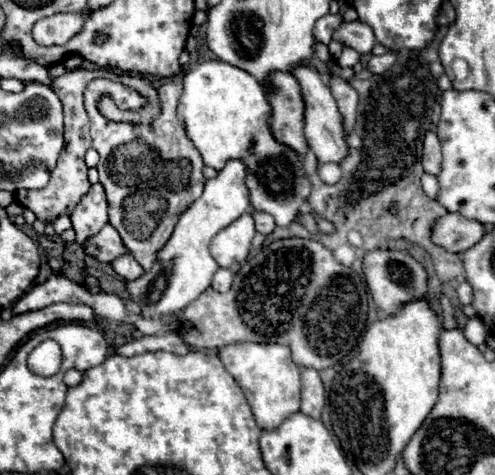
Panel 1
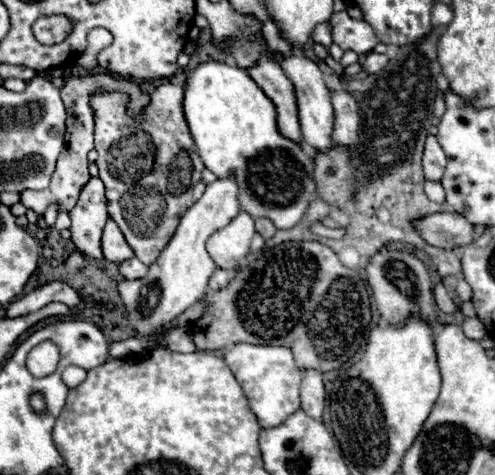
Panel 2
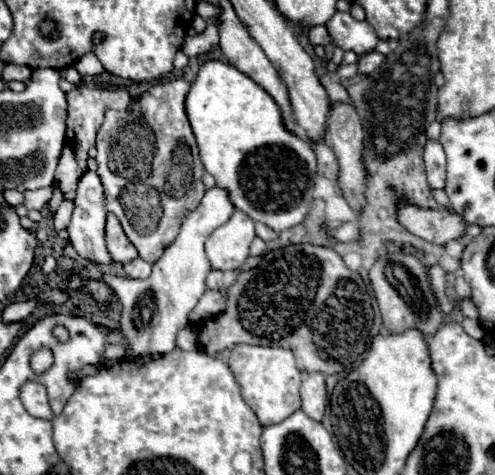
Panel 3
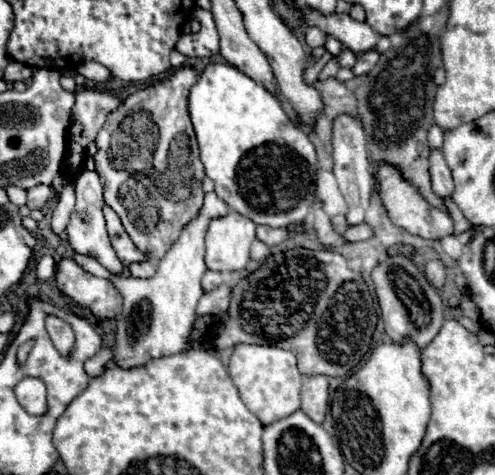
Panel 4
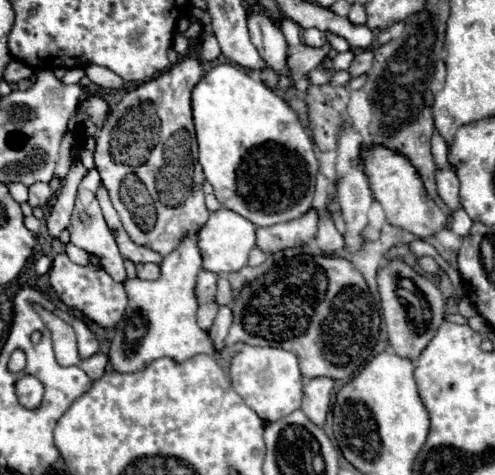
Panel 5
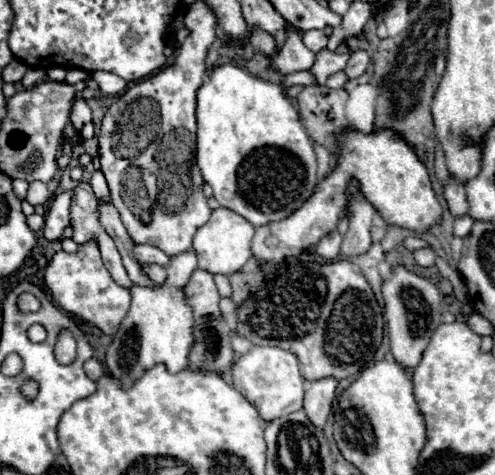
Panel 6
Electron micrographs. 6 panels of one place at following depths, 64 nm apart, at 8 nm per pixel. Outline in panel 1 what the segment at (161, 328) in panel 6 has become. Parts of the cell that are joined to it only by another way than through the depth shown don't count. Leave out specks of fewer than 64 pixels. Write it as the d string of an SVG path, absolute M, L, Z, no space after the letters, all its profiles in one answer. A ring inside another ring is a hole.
M228 160L226 166L216 174L216 178L206 180L202 196L186 212L180 214L178 224L170 240L158 252L152 270L134 282L128 282L130 298L140 304L142 316L160 318L180 312L210 286L218 264L208 252L208 242L214 234L218 234L222 228L240 218L246 210L250 210L246 174L248 168L242 160Z

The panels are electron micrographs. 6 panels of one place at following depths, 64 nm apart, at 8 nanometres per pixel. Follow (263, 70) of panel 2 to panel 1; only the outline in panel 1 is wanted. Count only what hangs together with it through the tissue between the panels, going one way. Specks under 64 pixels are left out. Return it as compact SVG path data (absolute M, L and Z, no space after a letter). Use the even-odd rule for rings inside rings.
M284 72L272 74L272 84L278 86L278 92L268 100L272 106L272 136L304 158L308 142L304 138L304 98L300 84L292 74Z

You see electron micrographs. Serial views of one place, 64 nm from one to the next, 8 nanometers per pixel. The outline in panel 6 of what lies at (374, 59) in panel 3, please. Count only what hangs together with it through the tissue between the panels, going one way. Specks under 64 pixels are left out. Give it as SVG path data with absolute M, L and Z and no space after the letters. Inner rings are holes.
M356 50L356 52L352 52L352 58L344 72L348 78L358 78L368 70L368 66L370 66L370 54L364 50Z

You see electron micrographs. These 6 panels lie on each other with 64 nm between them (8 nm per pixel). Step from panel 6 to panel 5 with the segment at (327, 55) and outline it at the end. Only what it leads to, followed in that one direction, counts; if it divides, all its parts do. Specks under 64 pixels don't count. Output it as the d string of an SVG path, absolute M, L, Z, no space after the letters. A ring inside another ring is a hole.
M348 50L348 52L336 54L336 58L332 58L332 60L324 58L324 62L322 62L320 66L324 66L324 68L334 68L334 70L348 70L350 64L352 64L352 60L354 60L354 52Z

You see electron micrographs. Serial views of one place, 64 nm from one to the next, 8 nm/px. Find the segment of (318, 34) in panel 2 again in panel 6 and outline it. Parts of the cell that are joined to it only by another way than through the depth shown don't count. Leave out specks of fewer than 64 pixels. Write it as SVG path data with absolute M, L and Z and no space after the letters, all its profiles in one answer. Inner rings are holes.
M308 30L308 32L302 34L302 40L304 40L304 44L306 44L312 52L324 50L324 48L326 48L326 42L328 42L328 38L326 38L326 34L324 34L322 30Z

